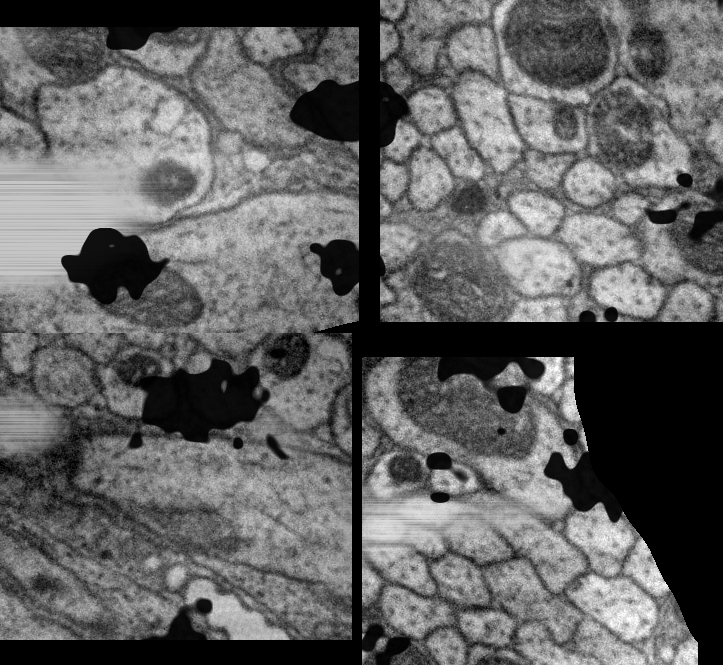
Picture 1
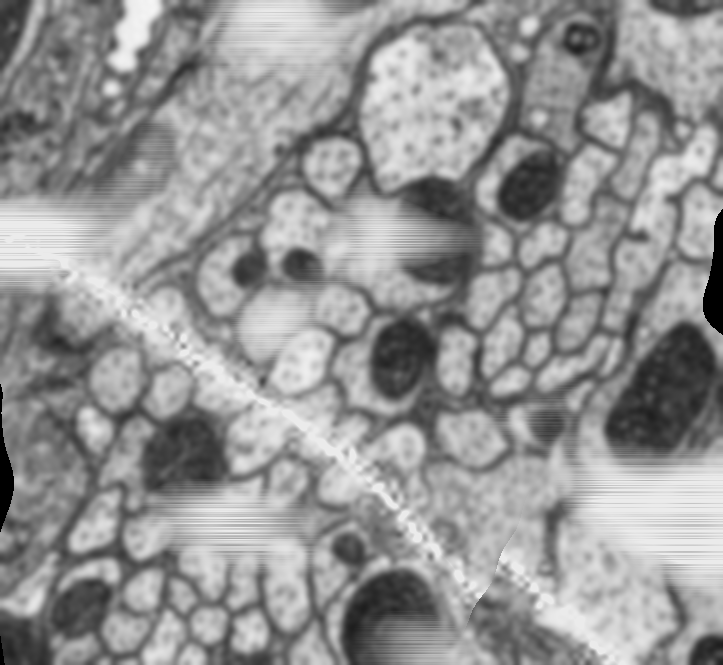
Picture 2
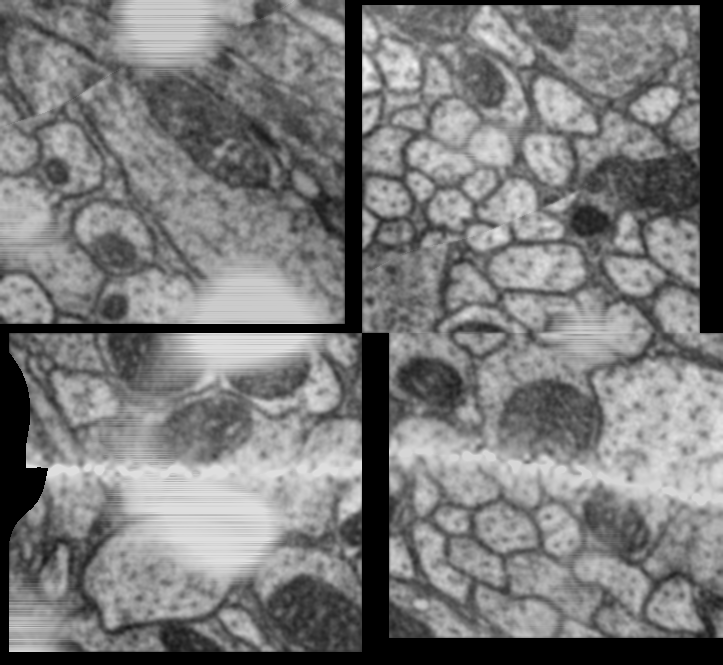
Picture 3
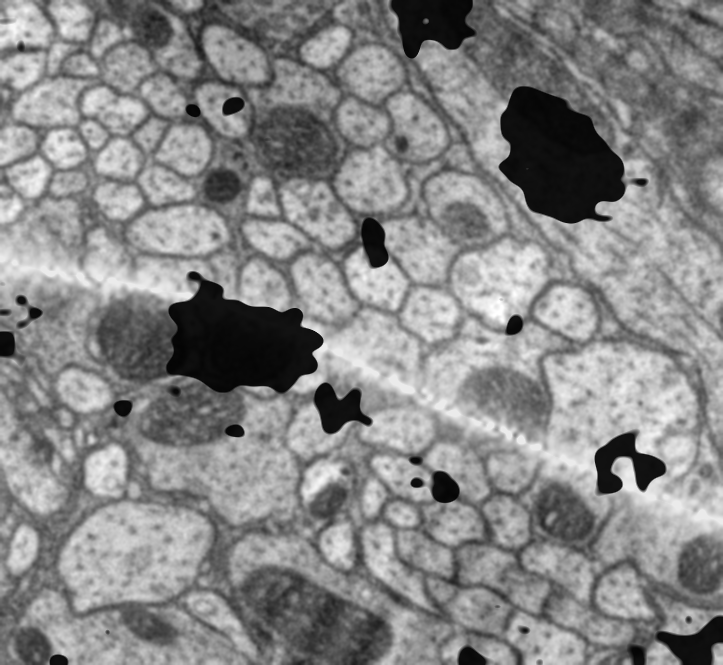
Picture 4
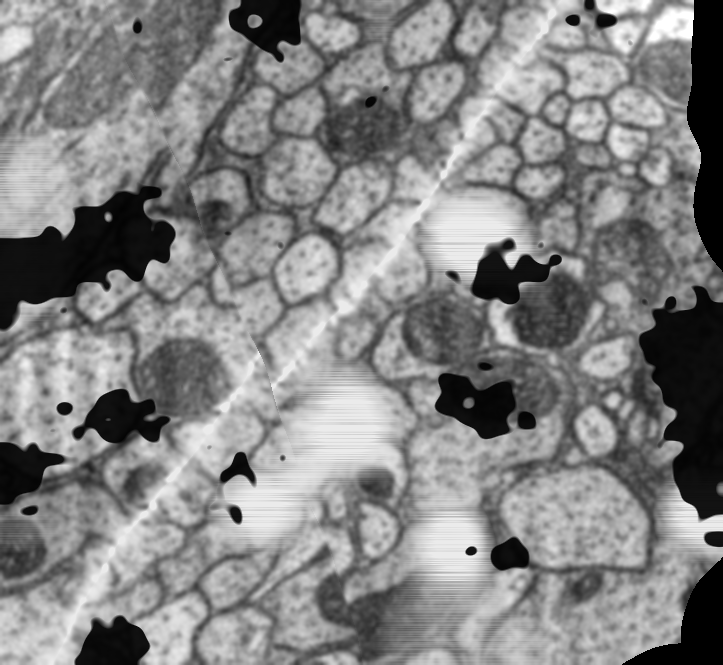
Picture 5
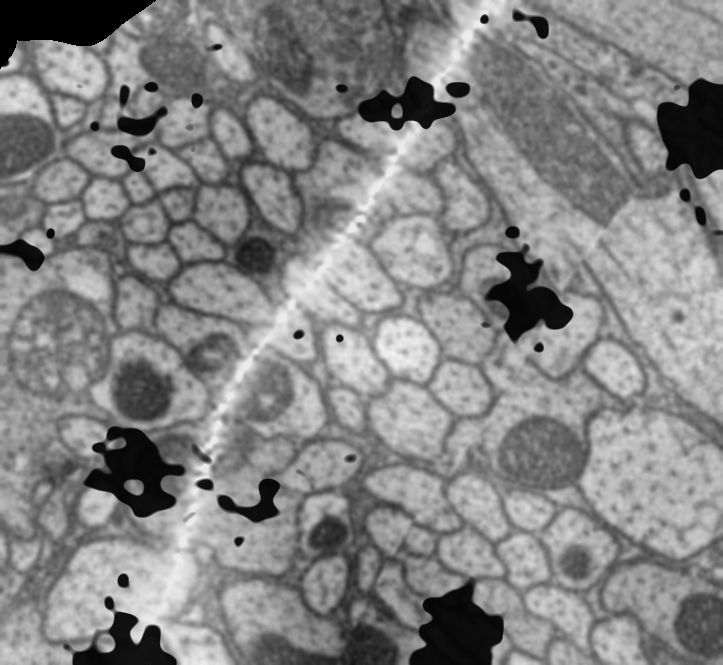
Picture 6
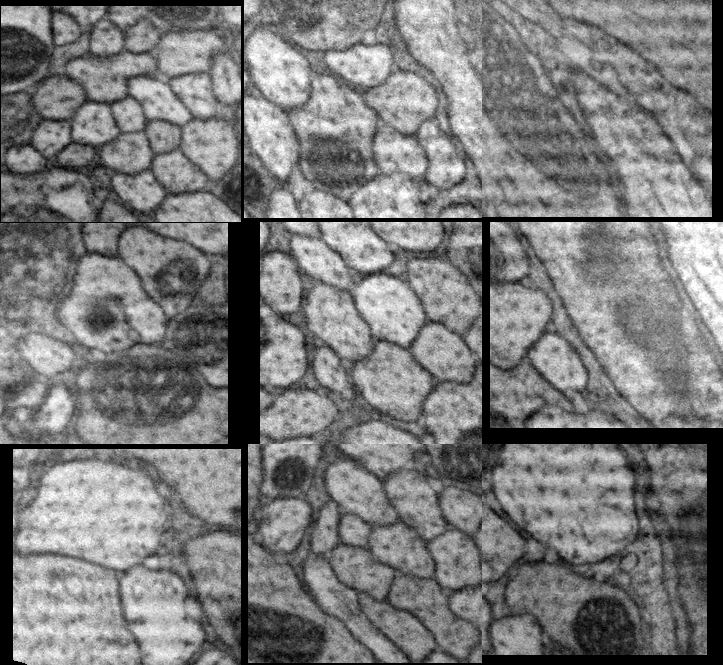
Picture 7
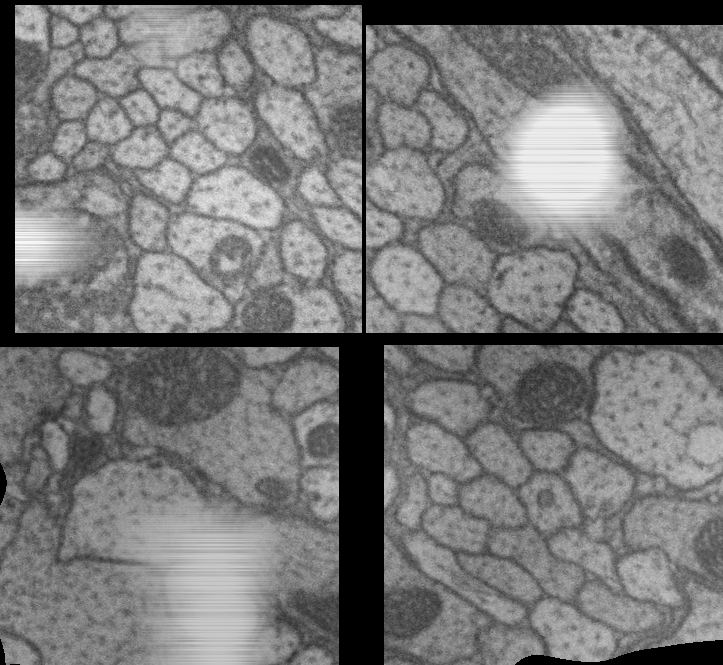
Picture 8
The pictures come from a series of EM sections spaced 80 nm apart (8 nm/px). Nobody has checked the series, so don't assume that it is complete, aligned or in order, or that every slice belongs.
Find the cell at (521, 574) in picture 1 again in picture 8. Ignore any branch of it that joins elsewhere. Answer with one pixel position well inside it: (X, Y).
(525, 546)

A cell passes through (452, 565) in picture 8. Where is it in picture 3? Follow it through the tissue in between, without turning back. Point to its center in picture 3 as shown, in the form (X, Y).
(428, 545)

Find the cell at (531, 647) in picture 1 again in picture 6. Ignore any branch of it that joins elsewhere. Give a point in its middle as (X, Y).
(566, 610)

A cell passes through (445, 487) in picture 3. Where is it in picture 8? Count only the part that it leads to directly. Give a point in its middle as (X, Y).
(427, 445)

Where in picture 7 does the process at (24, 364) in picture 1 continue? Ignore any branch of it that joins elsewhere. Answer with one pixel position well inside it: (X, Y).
(362, 66)

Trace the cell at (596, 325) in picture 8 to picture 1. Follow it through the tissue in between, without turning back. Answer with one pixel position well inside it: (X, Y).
(9, 145)

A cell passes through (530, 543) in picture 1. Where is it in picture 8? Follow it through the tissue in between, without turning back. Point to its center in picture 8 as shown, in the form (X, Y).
(501, 574)

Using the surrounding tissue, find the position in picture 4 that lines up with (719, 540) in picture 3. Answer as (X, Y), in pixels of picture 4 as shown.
(662, 522)

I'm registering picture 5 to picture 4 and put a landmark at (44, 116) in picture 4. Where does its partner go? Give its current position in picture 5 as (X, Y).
(609, 83)

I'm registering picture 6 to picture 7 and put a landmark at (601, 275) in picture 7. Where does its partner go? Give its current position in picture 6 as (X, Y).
(653, 281)

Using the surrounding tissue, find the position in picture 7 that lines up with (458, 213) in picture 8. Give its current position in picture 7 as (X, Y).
(457, 257)

